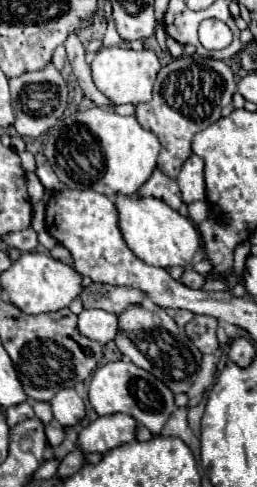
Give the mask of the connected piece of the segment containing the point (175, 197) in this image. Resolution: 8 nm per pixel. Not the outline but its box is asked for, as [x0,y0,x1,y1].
[137,169,183,209]

